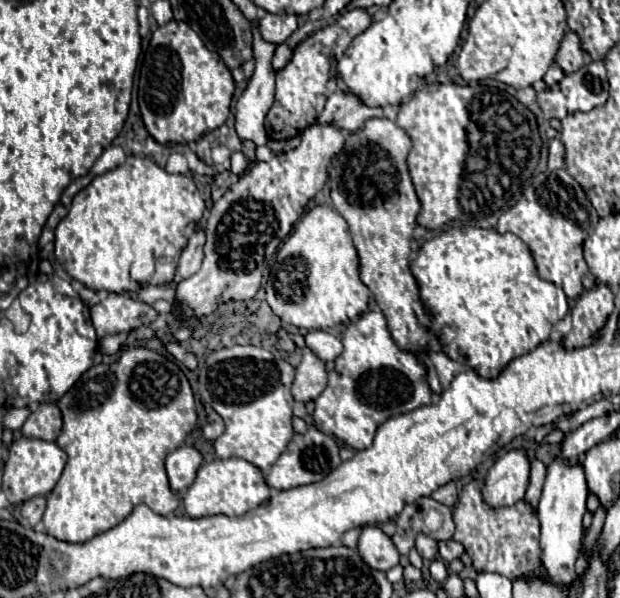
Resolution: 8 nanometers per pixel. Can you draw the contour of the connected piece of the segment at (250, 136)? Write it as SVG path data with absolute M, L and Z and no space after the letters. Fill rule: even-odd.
M255 20L252 26L253 52L255 52L255 72L249 80L245 92L237 100L237 114L235 114L235 130L241 140L253 140L255 144L267 144L267 132L265 132L265 114L269 112L273 104L273 92L275 92L275 70L271 66L273 54L277 50L275 44L265 42L259 30L259 20Z

